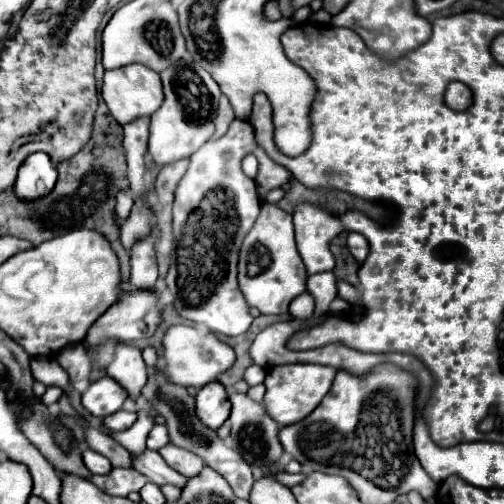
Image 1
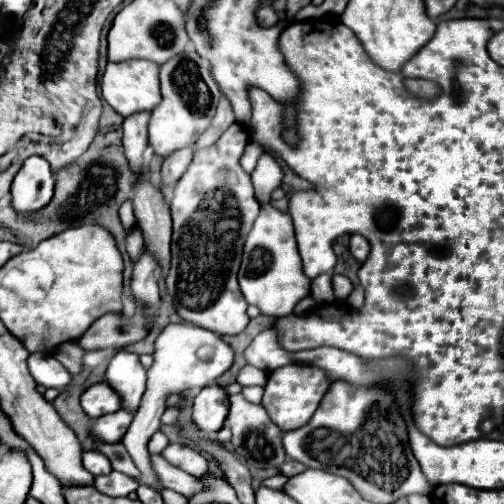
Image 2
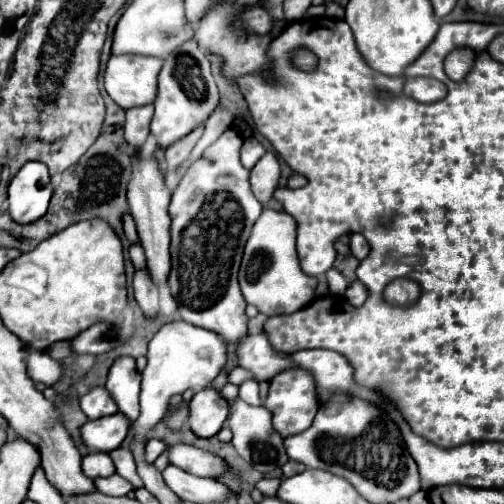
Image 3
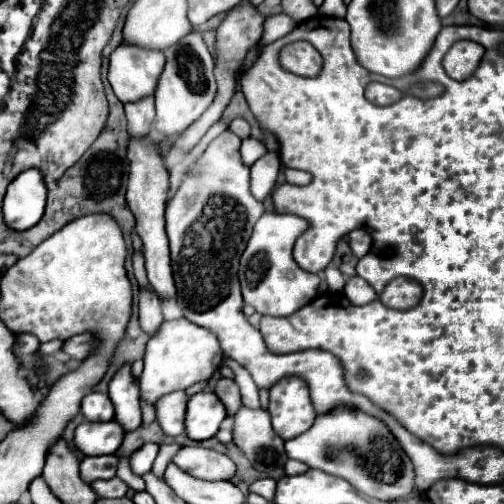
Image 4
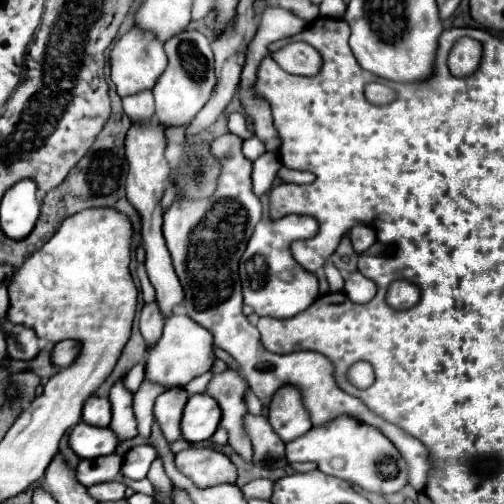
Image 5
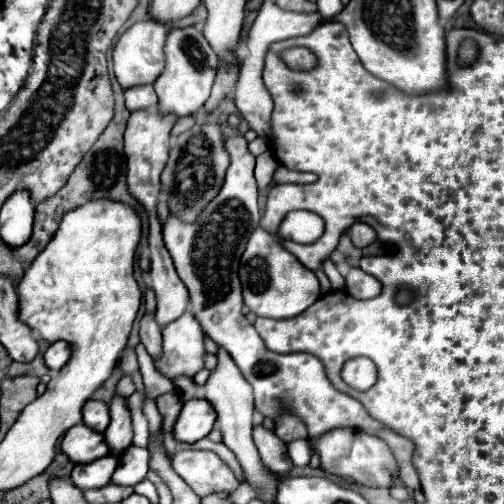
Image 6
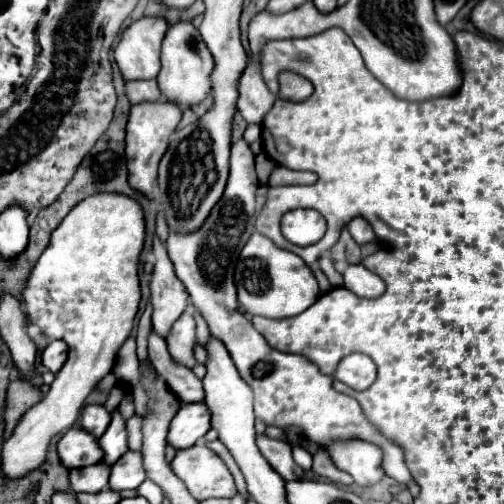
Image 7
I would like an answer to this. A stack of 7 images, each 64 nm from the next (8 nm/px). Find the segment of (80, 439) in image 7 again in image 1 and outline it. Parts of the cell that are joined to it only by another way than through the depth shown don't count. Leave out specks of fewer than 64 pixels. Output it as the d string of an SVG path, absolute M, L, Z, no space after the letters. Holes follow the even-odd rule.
M118 410L116 414L112 414L112 416L106 416L104 424L106 424L106 428L108 428L108 430L114 430L114 432L118 432L118 430L126 430L126 428L130 428L130 426L132 426L136 420L138 420L138 414L136 414L136 412Z

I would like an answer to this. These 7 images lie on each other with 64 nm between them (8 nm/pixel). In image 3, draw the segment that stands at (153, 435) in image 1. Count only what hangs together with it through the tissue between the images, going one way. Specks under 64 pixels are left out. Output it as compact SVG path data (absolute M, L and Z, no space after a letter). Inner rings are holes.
M158 438L148 440L148 444L146 444L146 460L154 462L164 450L166 450L166 442L164 440L158 440Z

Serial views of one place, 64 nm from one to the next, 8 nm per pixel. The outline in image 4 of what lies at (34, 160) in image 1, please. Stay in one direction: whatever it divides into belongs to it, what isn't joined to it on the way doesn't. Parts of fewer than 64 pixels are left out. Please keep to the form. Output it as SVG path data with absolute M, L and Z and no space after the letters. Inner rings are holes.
M28 168L20 172L8 186L4 198L4 220L10 228L28 230L32 228L44 214L48 198L48 188L44 184L44 176L38 168Z

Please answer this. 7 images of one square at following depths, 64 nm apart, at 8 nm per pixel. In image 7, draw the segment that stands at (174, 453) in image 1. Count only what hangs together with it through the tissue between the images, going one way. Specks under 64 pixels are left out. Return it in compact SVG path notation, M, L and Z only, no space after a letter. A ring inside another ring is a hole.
M196 444L178 450L172 460L172 470L196 500L230 498L236 494L236 484L226 464L206 446Z

